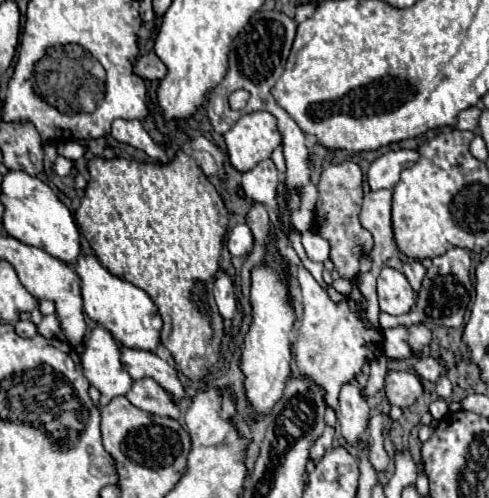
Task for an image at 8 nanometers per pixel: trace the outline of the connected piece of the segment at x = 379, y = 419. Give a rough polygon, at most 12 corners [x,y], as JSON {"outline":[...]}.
{"outline":[[384,418],[369,420],[369,462],[381,472],[389,456],[384,448]]}

